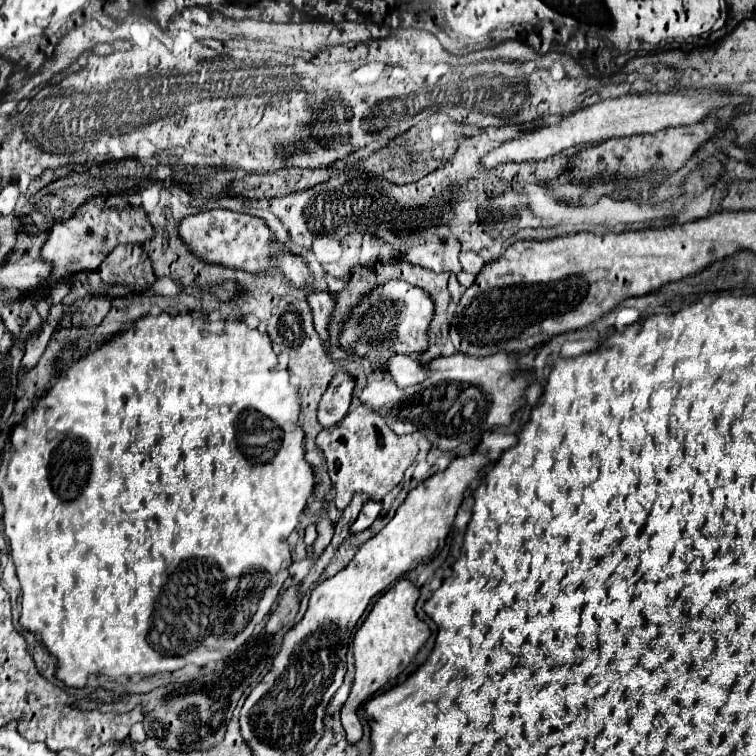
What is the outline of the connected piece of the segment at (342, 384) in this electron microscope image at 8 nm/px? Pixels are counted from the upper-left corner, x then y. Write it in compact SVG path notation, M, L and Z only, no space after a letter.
M338 370L332 378L332 382L328 384L320 406L318 406L318 422L322 424L322 428L330 428L336 422L340 422L348 408L350 408L350 398L352 398L352 390L354 390L356 382L354 378L346 372L346 370Z

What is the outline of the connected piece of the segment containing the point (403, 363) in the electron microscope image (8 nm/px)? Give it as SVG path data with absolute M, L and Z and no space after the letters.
M393 355L390 360L388 360L387 371L392 375L392 378L396 380L396 384L398 384L400 388L418 384L420 380L426 378L426 374L420 370L418 356L410 358L410 356L407 355Z

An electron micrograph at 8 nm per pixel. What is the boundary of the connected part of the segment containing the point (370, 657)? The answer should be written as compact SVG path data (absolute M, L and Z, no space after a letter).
M400 580L396 582L370 610L368 618L360 626L354 638L354 666L356 676L352 682L350 696L346 704L342 706L342 726L346 732L348 744L356 744L362 738L362 722L358 718L358 708L370 700L380 688L384 688L388 682L396 680L398 674L406 670L406 666L414 660L418 650L424 646L424 642L430 636L430 628L418 618L414 606L420 596L420 590L408 582Z

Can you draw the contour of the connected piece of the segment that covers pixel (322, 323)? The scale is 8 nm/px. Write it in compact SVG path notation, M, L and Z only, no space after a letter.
M310 292L308 294L308 304L314 312L314 326L316 332L320 334L324 346L330 352L328 343L328 324L334 312L334 298L328 292Z

